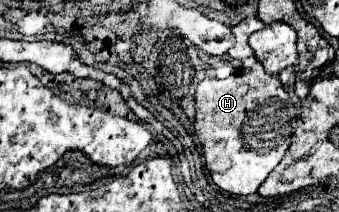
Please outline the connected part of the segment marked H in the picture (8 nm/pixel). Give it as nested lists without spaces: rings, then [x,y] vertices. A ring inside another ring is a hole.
[[[256,62],[252,68],[238,68],[228,78],[206,78],[196,88],[196,118],[194,118],[194,130],[200,138],[206,168],[214,180],[214,184],[230,194],[254,194],[260,184],[268,178],[268,174],[276,168],[276,164],[282,160],[284,152],[290,146],[290,136],[296,128],[298,110],[294,108],[290,94],[278,80],[278,76],[266,74]]]

